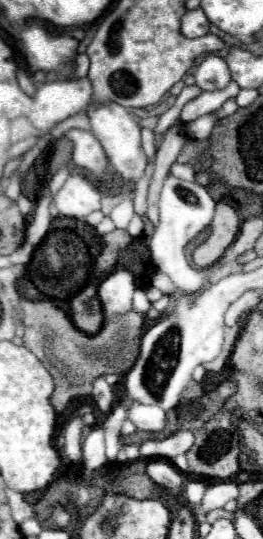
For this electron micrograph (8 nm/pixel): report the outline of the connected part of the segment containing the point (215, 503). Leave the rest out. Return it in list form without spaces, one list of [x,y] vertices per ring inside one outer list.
[[[235,480],[211,484],[207,494],[205,494],[205,498],[203,498],[203,502],[193,506],[193,514],[195,516],[203,516],[207,510],[223,508],[229,500],[237,500],[239,498],[239,490],[241,490],[241,484],[235,482]]]

